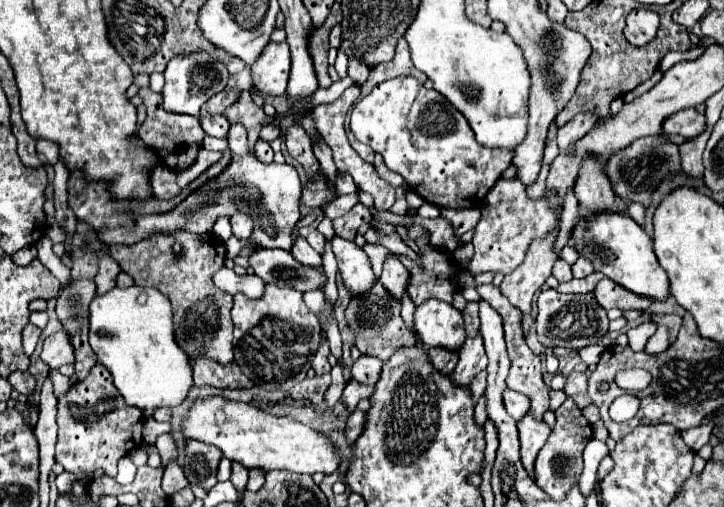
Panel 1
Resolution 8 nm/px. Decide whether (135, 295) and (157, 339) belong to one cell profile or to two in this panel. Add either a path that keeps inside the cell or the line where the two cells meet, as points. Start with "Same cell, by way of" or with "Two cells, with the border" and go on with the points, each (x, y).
Same cell, by way of (129, 306)

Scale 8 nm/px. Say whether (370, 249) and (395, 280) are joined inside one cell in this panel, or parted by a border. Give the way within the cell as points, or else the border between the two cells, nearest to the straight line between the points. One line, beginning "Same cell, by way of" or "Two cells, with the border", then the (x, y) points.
Two cells, with the border (377, 277), (381, 276), (384, 260), (390, 253)

